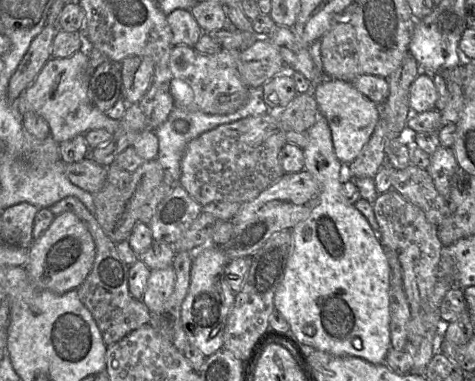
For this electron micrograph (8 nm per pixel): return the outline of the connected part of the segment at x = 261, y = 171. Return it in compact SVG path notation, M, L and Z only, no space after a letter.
M274 111L208 130L187 144L179 184L202 206L214 201L251 201L285 174L279 155L287 143L286 131Z

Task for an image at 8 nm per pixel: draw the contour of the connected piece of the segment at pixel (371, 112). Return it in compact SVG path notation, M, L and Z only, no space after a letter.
M327 77L312 89L318 110L329 124L335 155L341 163L351 163L369 141L380 118L380 106L362 94L351 81Z

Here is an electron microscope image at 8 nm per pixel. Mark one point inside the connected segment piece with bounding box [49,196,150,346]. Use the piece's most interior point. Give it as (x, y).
(105, 292)

